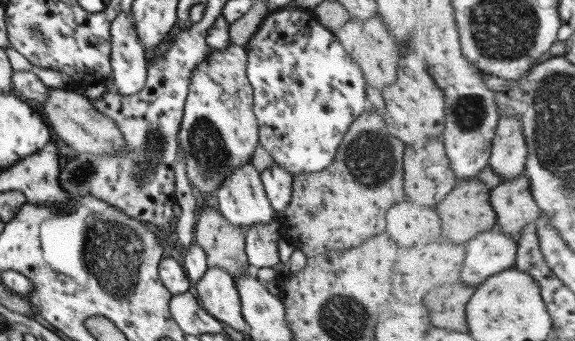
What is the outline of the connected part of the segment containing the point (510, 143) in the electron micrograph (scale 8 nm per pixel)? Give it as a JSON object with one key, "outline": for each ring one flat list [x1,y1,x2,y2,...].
{"outline":[[501,113,496,134,489,167,502,180,516,179,524,173,529,156,522,121]]}

